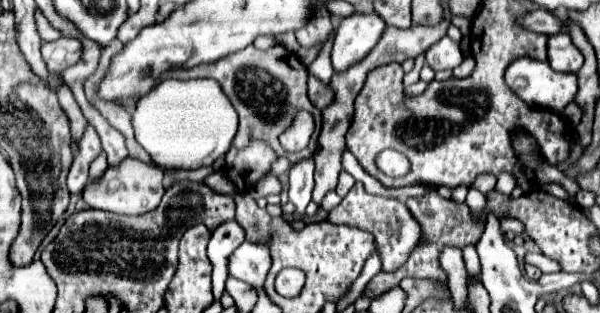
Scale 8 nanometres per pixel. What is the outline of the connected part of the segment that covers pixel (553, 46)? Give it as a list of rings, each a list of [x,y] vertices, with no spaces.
[[[560,32],[548,36],[548,64],[556,72],[578,72],[584,64],[584,56],[572,44],[570,36]]]

